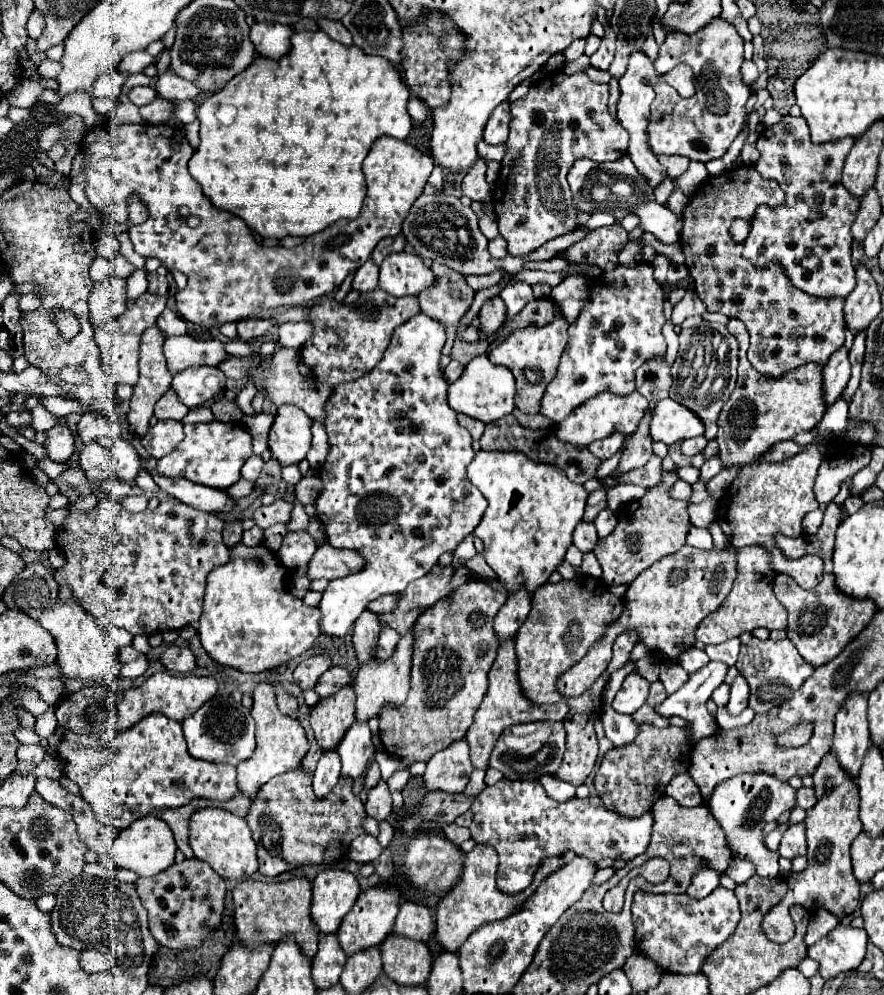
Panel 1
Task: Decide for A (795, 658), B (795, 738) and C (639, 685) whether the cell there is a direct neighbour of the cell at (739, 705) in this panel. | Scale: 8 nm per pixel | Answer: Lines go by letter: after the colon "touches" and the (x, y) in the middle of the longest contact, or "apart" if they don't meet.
A: touches (748, 687)
B: apart
C: apart

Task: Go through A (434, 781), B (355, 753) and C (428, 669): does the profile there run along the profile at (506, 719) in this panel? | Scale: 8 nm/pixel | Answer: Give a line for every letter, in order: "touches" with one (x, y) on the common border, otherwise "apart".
A: touches (469, 752)
B: apart
C: touches (486, 690)

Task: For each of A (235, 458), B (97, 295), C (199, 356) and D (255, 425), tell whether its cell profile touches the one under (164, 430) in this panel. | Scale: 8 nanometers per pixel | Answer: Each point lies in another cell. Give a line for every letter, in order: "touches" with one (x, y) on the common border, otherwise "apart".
A: touches (176, 446)
B: apart
C: apart
D: apart

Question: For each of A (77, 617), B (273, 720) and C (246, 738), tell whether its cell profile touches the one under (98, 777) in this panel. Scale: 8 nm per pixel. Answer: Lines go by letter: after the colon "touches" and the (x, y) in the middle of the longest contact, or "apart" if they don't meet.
A: apart
B: touches (236, 779)
C: touches (197, 757)

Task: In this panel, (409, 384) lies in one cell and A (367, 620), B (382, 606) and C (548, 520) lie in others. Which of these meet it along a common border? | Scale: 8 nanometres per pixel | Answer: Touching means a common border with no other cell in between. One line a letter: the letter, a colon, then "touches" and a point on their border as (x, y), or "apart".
A: touches (357, 618)
B: touches (383, 595)
C: touches (478, 489)

